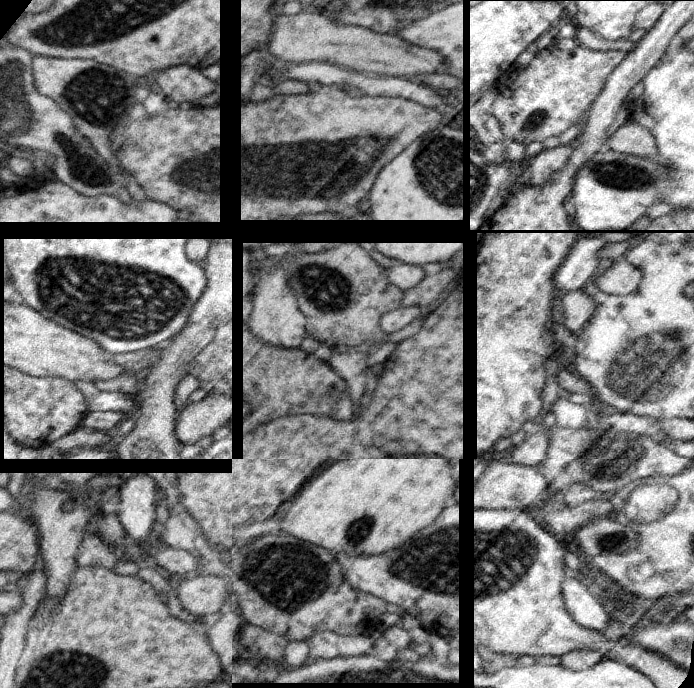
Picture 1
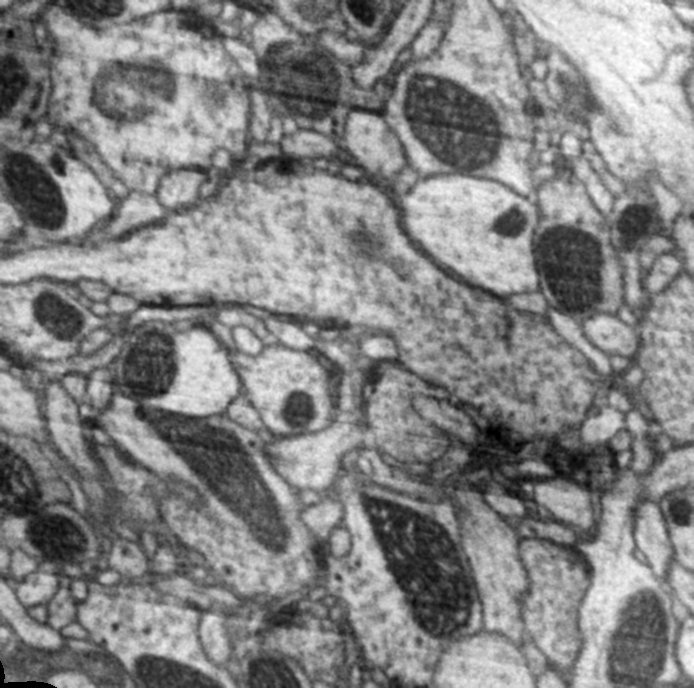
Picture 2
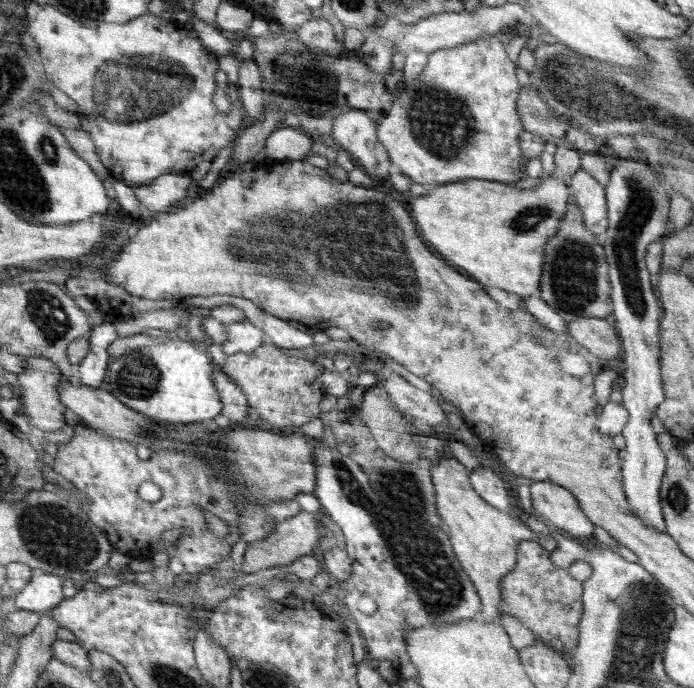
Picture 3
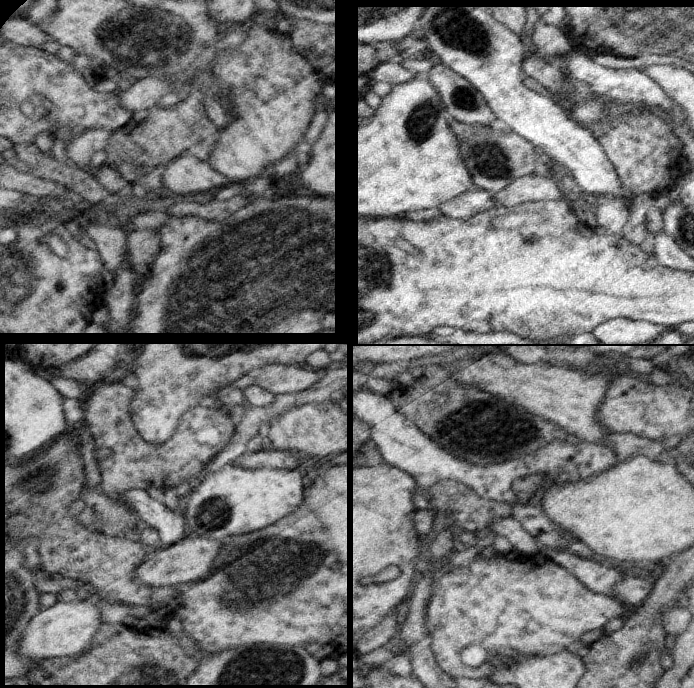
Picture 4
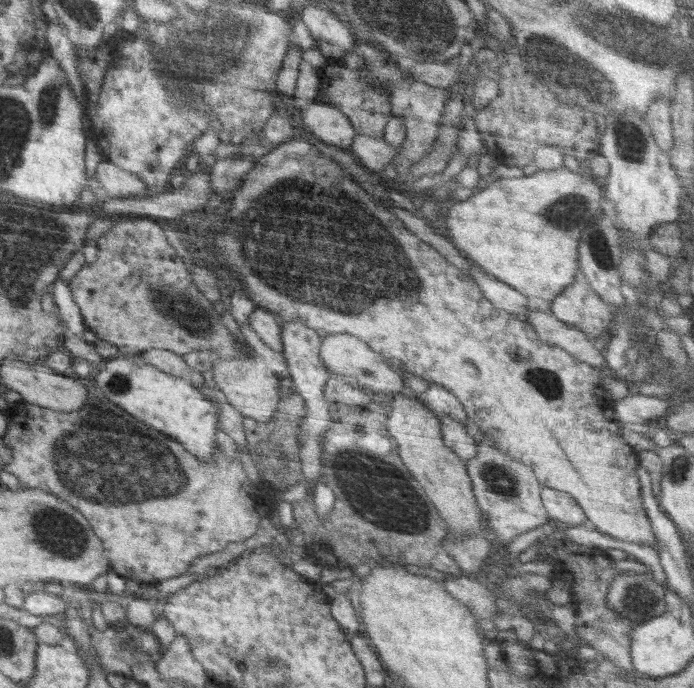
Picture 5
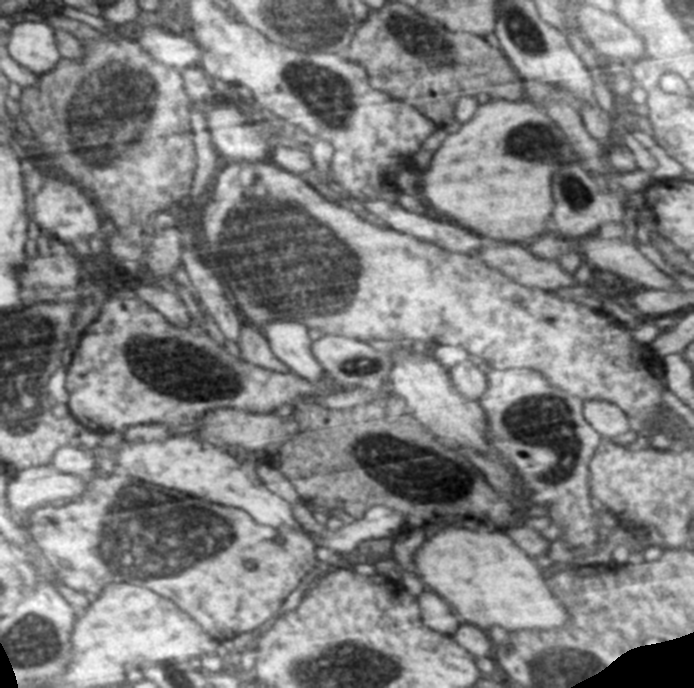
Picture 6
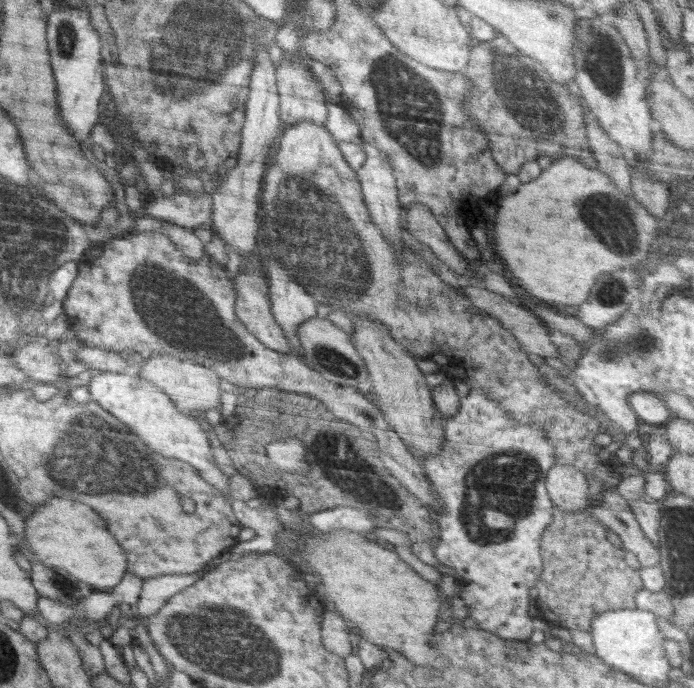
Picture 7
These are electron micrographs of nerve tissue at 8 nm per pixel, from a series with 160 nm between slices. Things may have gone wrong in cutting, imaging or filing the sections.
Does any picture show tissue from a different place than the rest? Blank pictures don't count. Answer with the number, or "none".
none

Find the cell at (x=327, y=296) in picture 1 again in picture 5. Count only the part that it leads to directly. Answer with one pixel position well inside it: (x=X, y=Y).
(x=248, y=385)

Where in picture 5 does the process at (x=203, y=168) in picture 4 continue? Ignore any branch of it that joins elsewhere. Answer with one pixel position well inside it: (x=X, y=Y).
(x=330, y=125)

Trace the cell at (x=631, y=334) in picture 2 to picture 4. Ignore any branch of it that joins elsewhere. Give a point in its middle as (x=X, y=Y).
(x=530, y=187)

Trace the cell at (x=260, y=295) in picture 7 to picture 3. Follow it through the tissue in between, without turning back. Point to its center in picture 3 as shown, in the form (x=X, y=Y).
(x=283, y=334)

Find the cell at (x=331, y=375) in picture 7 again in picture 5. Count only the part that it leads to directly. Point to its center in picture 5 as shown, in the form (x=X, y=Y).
(x=344, y=355)

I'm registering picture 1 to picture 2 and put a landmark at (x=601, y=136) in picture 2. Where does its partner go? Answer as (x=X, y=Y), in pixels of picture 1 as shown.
(x=376, y=666)

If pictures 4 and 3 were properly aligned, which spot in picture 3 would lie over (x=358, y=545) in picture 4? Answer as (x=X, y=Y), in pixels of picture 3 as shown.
(x=218, y=496)

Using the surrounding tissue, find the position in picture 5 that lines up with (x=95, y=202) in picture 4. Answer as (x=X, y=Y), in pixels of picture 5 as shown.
(x=255, y=87)

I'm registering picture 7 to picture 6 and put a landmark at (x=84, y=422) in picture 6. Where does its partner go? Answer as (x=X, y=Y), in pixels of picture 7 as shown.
(x=73, y=330)

